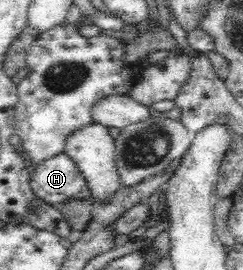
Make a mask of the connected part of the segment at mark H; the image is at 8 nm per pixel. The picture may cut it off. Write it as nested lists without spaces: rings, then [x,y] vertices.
[[[65,152],[42,160],[31,169],[30,174],[33,192],[52,206],[70,198],[92,198],[84,176]]]

